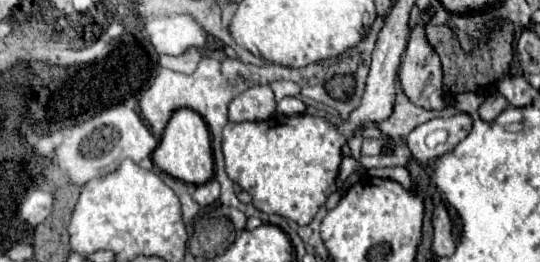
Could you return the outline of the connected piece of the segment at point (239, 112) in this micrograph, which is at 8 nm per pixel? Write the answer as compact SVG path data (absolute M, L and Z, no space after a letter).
M252 86L238 94L228 106L230 122L264 122L276 112L276 100L270 86Z

